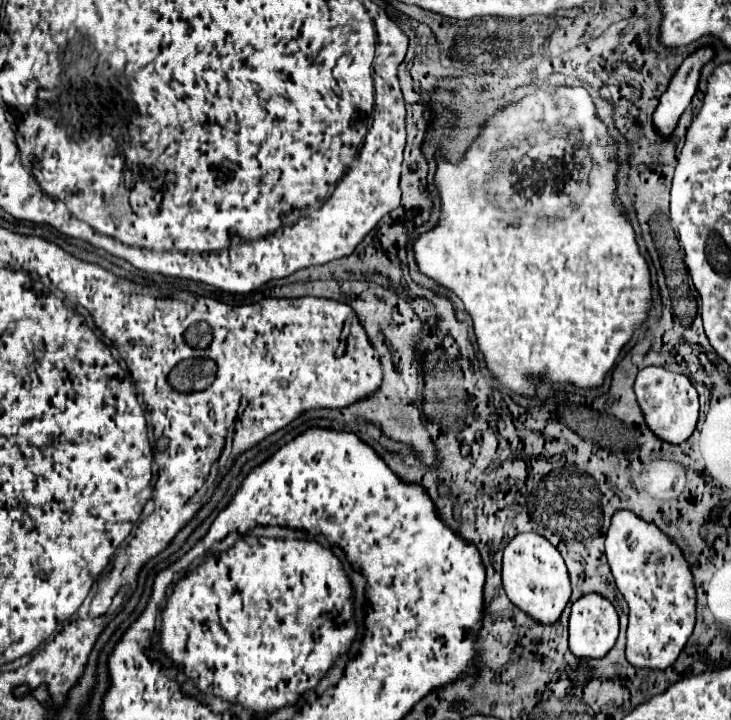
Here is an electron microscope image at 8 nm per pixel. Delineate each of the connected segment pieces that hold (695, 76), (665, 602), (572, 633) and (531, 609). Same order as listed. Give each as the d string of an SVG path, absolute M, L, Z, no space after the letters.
M702 47L696 53L692 53L688 59L684 59L680 69L672 77L668 91L660 97L660 105L656 107L652 121L654 121L656 133L660 133L664 139L668 139L674 133L680 115L690 105L698 89L700 69L712 57L714 57L714 51L710 47Z
M618 511L612 517L612 525L606 535L606 555L616 579L618 591L624 595L630 607L630 623L628 623L628 643L626 643L626 659L634 667L646 669L666 669L680 655L688 637L692 635L696 623L696 587L690 571L690 563L686 563L684 553L676 543L670 543L670 537L664 535L656 525L642 521L632 511Z
M586 593L572 603L572 613L568 619L569 648L576 657L604 657L616 643L618 637L618 613L616 607L604 599L600 593Z
M518 533L504 549L502 581L508 599L534 621L552 625L570 599L570 577L558 549L538 533Z

